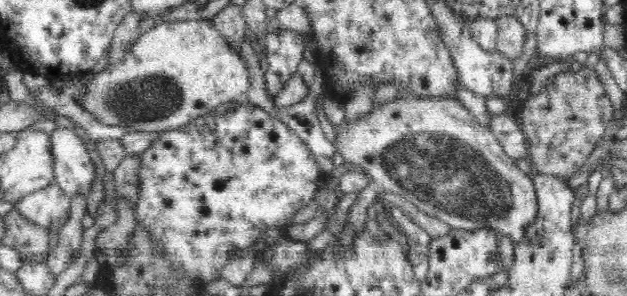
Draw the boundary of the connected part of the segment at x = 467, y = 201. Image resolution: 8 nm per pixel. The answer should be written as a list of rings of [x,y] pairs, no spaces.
[[[399,97],[383,106],[373,106],[363,118],[353,122],[343,122],[335,126],[336,151],[345,161],[364,168],[370,182],[358,193],[348,212],[348,225],[340,234],[342,248],[349,248],[356,237],[366,230],[367,210],[374,199],[383,192],[395,193],[412,202],[421,212],[438,218],[452,226],[453,230],[501,230],[511,238],[513,244],[519,243],[535,220],[538,213],[537,195],[533,179],[515,166],[512,159],[493,136],[482,126],[459,100],[442,97]]]

